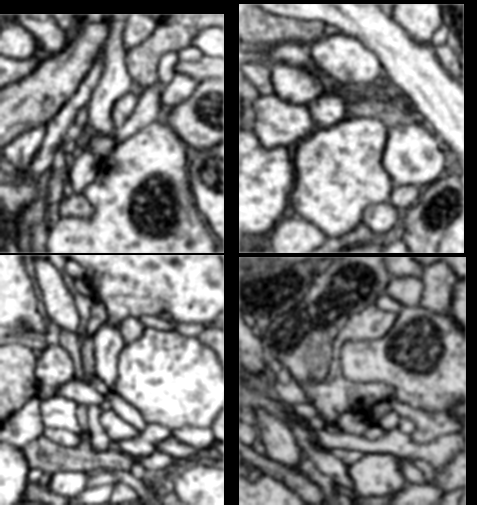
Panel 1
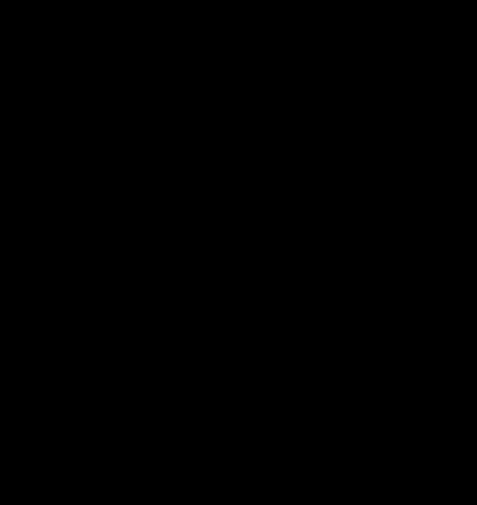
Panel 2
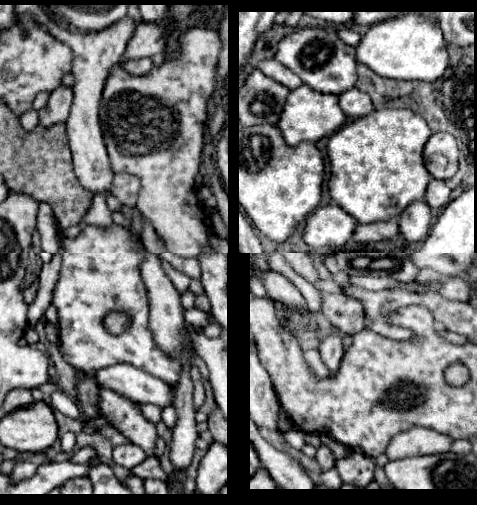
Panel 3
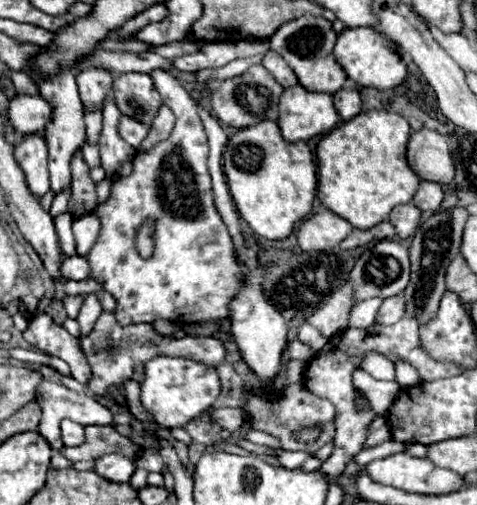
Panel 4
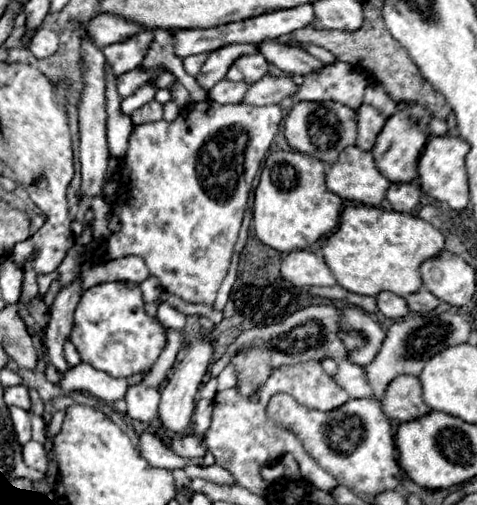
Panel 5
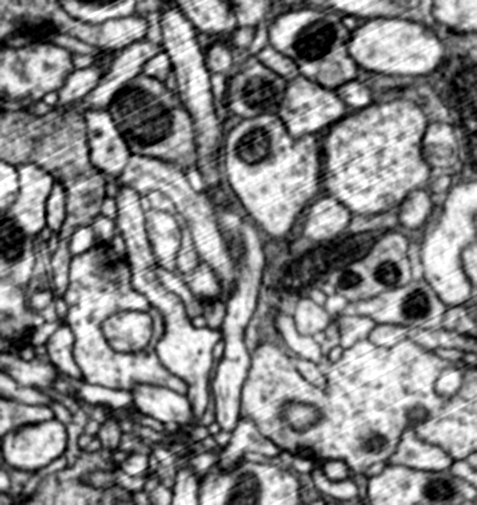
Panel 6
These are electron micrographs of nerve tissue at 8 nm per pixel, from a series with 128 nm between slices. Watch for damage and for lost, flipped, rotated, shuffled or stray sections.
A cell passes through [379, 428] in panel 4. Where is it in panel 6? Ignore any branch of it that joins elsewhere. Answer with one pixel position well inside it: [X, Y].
[337, 471]

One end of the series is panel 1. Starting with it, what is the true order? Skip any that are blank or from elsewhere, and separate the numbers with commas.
1, 5, 4, 6, 3

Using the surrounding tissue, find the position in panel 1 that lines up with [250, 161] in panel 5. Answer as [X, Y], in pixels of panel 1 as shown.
[183, 184]

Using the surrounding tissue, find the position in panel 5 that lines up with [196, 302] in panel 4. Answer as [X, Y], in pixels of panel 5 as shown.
[188, 279]

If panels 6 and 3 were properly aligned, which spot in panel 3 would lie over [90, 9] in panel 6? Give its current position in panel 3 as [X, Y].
[79, 13]

